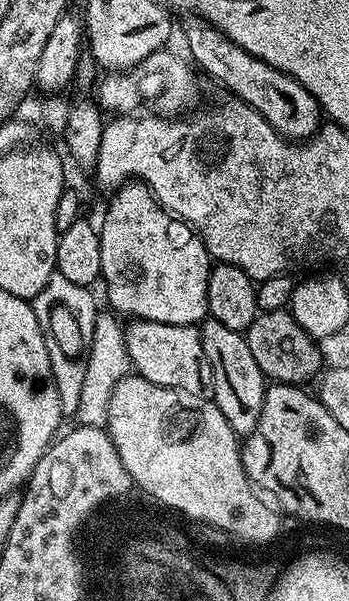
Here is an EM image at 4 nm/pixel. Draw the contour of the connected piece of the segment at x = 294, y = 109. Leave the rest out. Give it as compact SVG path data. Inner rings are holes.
M189 17L186 20L185 43L193 54L192 62L198 68L201 66L215 82L222 83L232 98L242 99L290 141L312 139L321 130L322 109L315 97L311 97L311 93L307 93L307 89L295 81L295 77L275 69L275 65L267 65L267 61L259 61L259 57L232 43L218 27L212 27L205 19Z

